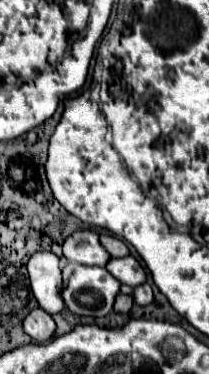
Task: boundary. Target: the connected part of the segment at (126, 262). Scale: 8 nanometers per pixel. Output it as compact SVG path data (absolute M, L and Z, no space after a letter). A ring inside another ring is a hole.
M132 255L122 257L122 259L110 259L106 269L124 285L138 287L138 285L146 283L146 271Z

